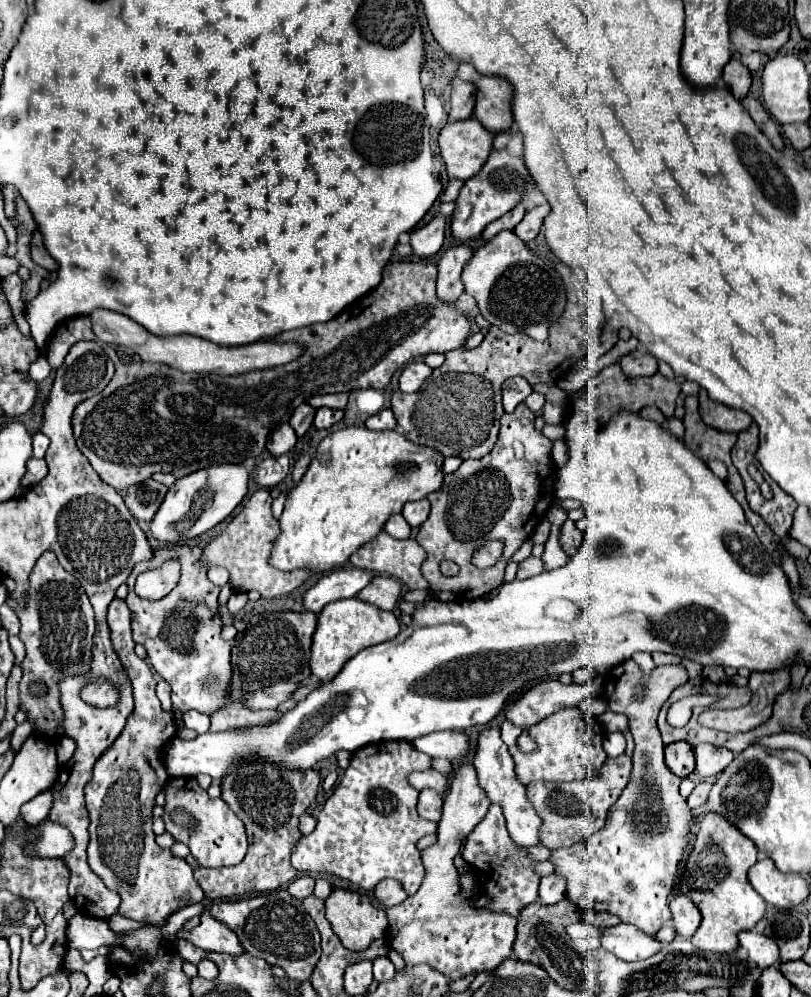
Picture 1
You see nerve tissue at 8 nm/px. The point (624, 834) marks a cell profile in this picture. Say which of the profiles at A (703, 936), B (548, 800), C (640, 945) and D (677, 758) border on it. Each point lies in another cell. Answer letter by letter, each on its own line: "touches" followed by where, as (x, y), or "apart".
A: touches (675, 882)
B: touches (629, 780)
C: touches (637, 927)
D: touches (667, 766)

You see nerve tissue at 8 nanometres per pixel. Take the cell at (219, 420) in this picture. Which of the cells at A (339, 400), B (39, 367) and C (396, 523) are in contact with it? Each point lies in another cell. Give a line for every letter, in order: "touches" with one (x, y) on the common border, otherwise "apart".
A: touches (327, 393)
B: touches (47, 361)
C: apart

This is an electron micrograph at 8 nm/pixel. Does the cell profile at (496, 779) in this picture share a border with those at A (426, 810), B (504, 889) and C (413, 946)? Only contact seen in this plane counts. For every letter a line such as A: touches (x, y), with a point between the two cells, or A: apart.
A: apart
B: touches (506, 827)
C: touches (479, 783)

